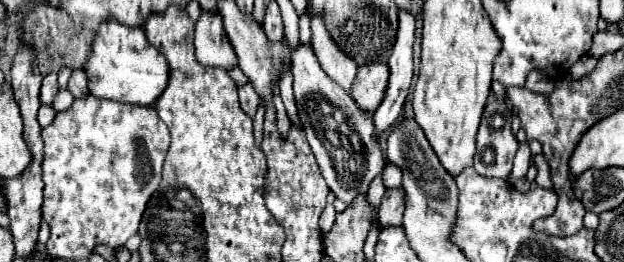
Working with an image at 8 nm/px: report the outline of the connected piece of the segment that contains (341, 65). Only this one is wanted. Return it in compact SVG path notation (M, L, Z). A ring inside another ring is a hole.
M312 17L312 47L328 77L336 81L346 93L350 93L350 85L354 83L358 65L350 57L346 57L330 39L322 17Z

